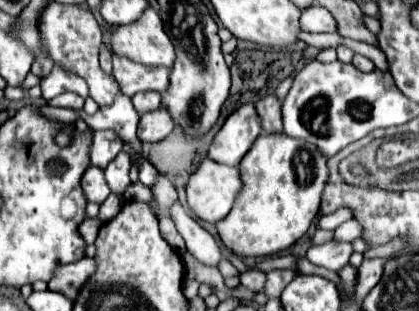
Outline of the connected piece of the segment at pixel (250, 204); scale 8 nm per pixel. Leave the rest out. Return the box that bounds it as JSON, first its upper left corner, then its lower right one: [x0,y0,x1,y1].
[217,132,329,256]

